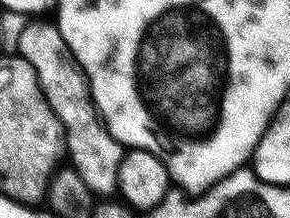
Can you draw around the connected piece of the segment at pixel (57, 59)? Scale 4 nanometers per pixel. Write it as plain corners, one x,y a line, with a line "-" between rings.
33,19
23,27
23,35
19,35
17,53
35,67
35,75
39,79
39,87
65,132
65,148
68,164
79,171
79,179
87,183
87,187
95,195
113,195
117,193
119,183
119,167
125,158
126,150
107,131
102,121
93,96
89,93
89,83
85,79
77,60
71,55
59,27
49,19

